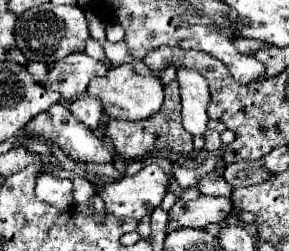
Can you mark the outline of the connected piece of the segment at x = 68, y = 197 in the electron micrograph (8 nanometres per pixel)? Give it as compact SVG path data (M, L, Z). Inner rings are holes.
M41 174L35 194L39 200L55 204L57 208L73 206L73 180L59 180L51 174Z

